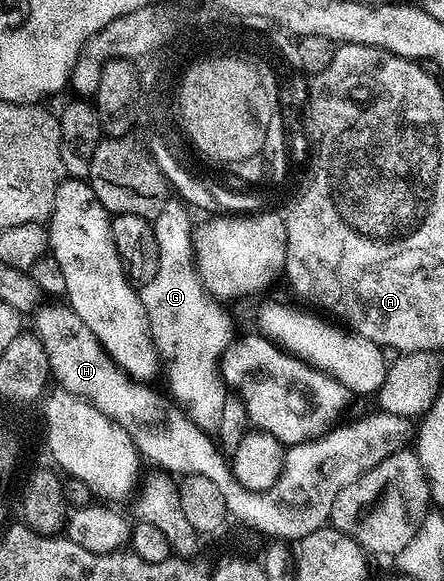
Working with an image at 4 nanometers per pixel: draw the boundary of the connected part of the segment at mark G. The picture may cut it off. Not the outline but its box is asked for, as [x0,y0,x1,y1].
[138,200,235,432]

